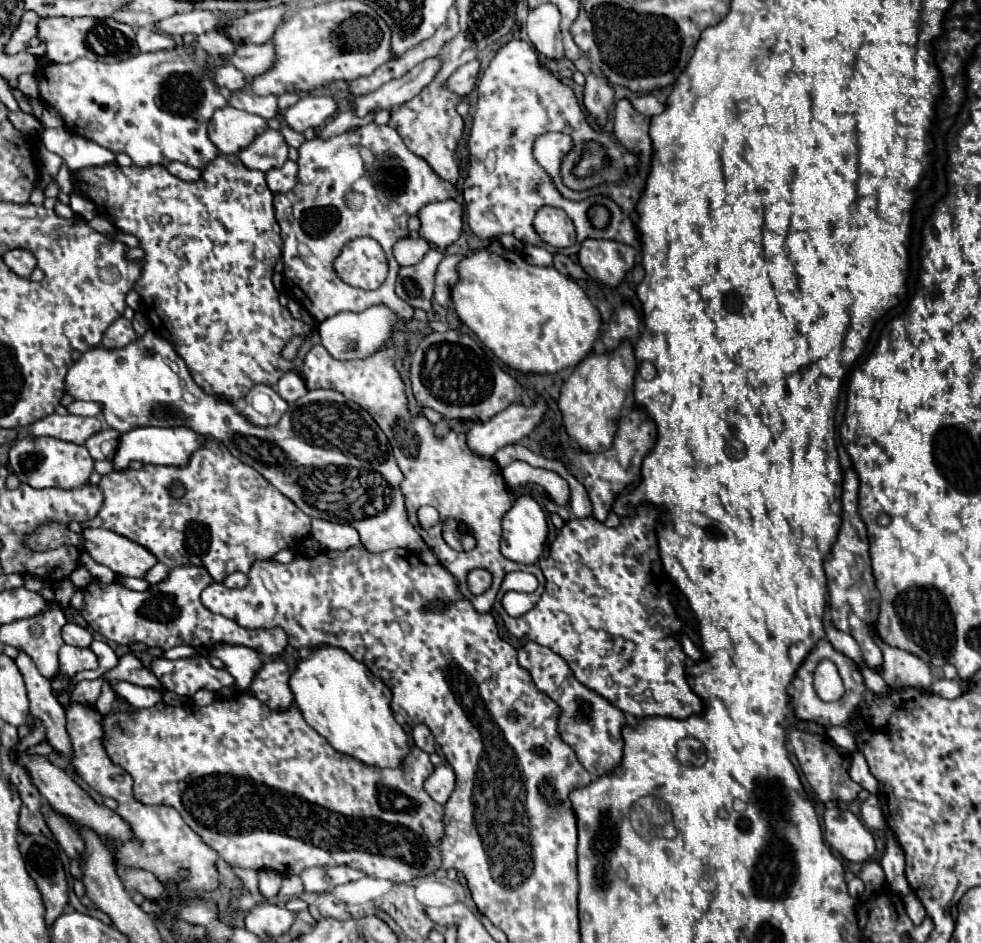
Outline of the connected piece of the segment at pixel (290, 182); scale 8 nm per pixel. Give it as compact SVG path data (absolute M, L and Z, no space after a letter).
M287 160L281 168L267 172L267 186L271 192L289 192L297 182L297 162Z

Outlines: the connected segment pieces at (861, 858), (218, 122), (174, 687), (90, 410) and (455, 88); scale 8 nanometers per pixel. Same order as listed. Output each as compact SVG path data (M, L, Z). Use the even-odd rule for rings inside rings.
M829 808L823 814L825 840L843 858L851 862L865 862L875 854L875 838L863 822L849 810Z
M231 106L219 108L209 122L209 138L221 154L237 154L249 146L255 136L267 130L267 120Z
M201 654L183 660L155 658L151 662L151 672L161 680L163 688L185 698L191 698L201 688L217 692L235 682L227 670L213 668Z
M75 400L67 406L67 410L71 414L79 414L79 416L99 416L101 414L101 406L97 402L81 402L81 400Z
M473 60L473 62L467 62L463 64L461 68L457 68L449 80L447 80L447 90L455 92L457 96L467 96L475 84L475 78L479 74L479 62Z

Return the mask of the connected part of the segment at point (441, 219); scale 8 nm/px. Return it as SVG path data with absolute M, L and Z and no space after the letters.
M455 200L433 202L421 208L419 212L421 228L419 236L439 250L447 248L461 236L463 228L463 210Z

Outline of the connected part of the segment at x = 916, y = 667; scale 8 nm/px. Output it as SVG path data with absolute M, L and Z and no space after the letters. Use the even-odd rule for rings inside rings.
M873 630L873 640L875 644L879 644L879 648L883 650L883 680L887 682L887 686L891 688L907 688L907 686L915 686L915 688L923 688L927 690L935 676L931 672L931 666L925 664L921 658L917 658L911 652L905 652L901 648L893 648L887 642L883 642L877 632Z

